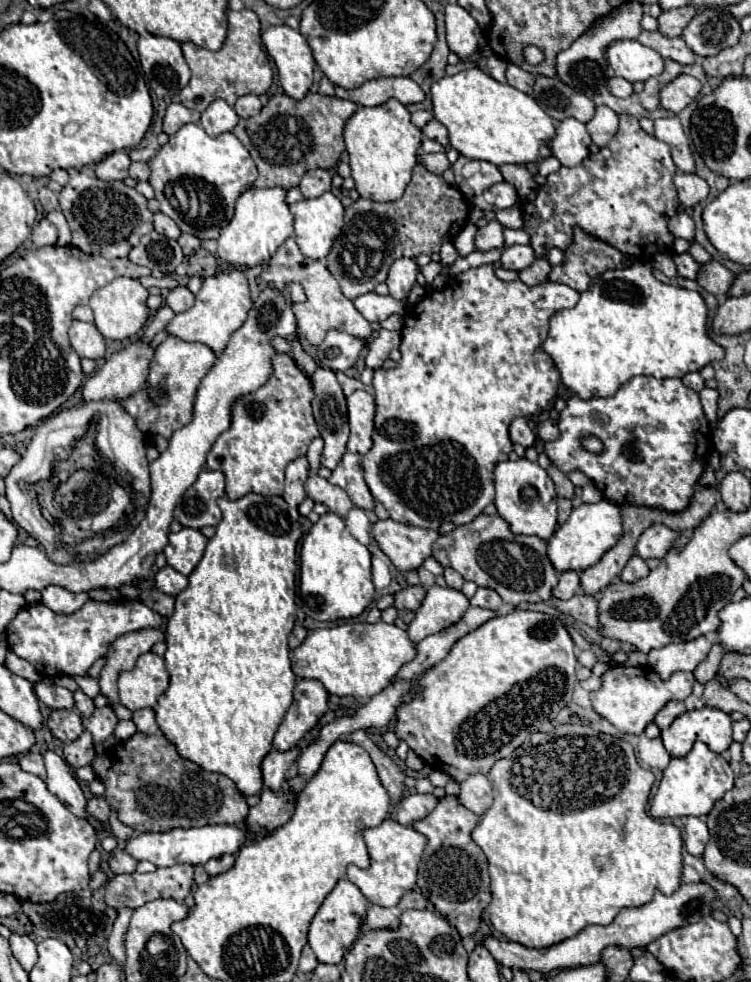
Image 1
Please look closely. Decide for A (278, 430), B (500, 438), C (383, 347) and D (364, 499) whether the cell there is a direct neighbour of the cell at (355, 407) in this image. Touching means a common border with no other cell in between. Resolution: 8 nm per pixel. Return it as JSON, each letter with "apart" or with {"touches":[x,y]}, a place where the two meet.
{"A":"apart","B":{"touches":[373,428]},"C":"apart","D":{"touches":[354,452]}}

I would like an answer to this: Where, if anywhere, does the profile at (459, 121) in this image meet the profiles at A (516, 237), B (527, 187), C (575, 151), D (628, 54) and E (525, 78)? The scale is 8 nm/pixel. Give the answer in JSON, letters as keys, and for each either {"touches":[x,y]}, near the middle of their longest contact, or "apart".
{"A":"apart","B":{"touches":[514,163]},"C":{"touches":[554,133]},"D":"apart","E":{"touches":[520,90]}}

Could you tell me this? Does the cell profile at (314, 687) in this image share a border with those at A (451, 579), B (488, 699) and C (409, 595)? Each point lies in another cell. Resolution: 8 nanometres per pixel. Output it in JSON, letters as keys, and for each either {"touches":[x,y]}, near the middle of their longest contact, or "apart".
{"A":"apart","B":"apart","C":"apart"}

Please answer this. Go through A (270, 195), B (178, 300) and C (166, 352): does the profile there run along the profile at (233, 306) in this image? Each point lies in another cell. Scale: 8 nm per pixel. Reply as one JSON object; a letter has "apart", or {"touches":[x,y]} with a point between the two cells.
{"A":{"touches":[236,268]},"B":{"touches":[189,308]},"C":{"touches":[195,342]}}

